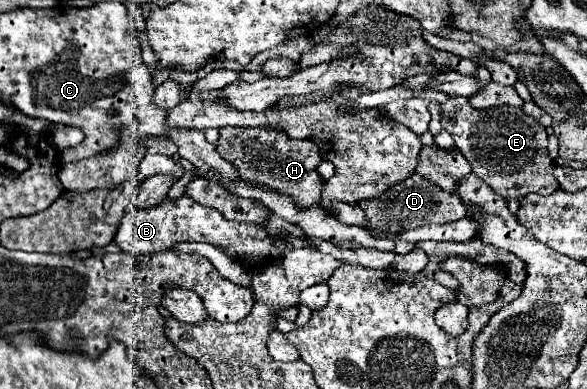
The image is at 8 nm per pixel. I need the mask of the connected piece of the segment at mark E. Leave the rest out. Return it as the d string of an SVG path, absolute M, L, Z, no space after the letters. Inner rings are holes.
M452 97L442 105L442 127L470 161L472 173L482 177L504 199L522 199L528 193L550 195L558 189L554 161L548 157L546 129L518 107L474 109L466 97Z

